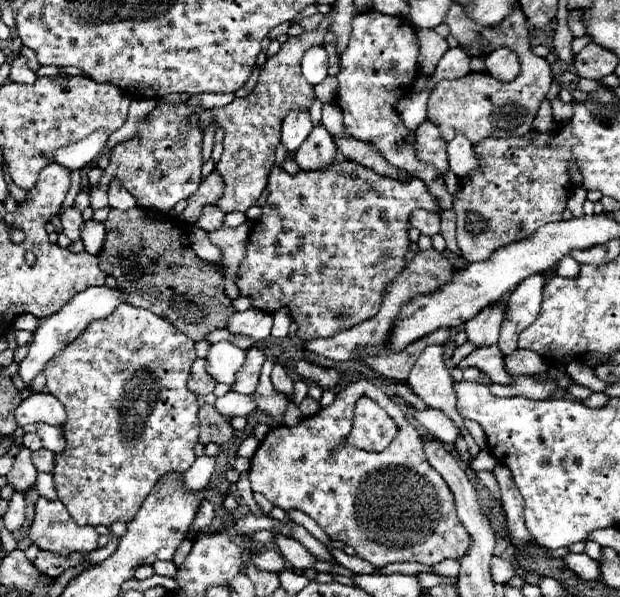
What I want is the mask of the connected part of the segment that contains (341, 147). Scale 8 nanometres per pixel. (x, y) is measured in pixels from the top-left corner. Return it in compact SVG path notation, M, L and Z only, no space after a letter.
M346 136L344 140L338 140L334 138L336 146L338 146L338 152L348 158L348 160L354 160L370 170L374 170L376 174L382 174L382 176L388 176L388 178L394 178L394 180L402 180L402 182L408 182L412 180L412 174L408 174L406 170L402 168L394 168L392 164L386 162L386 158L380 154L380 150L372 144L372 142L364 142L364 140L356 140L352 136Z

